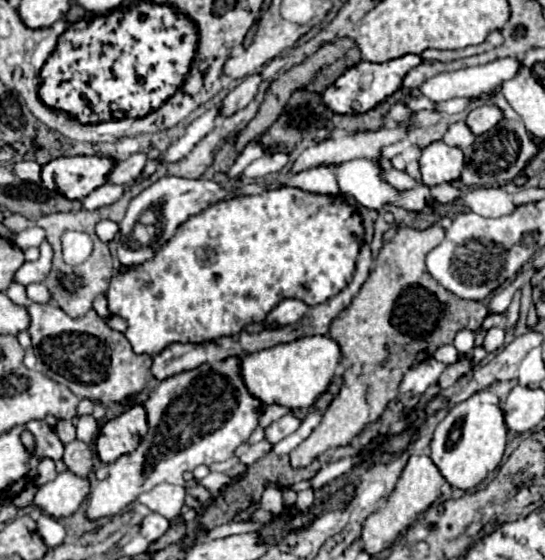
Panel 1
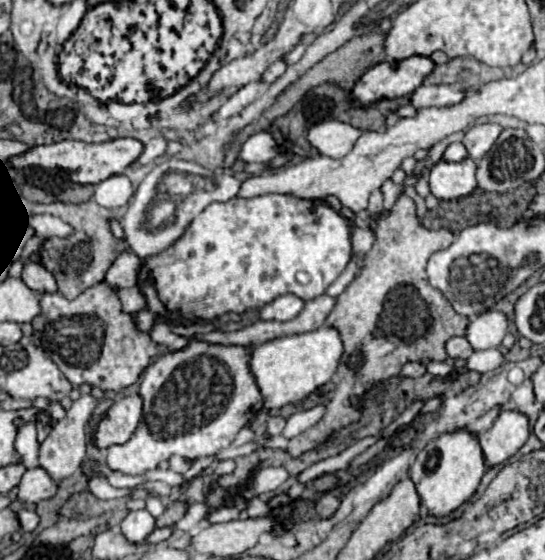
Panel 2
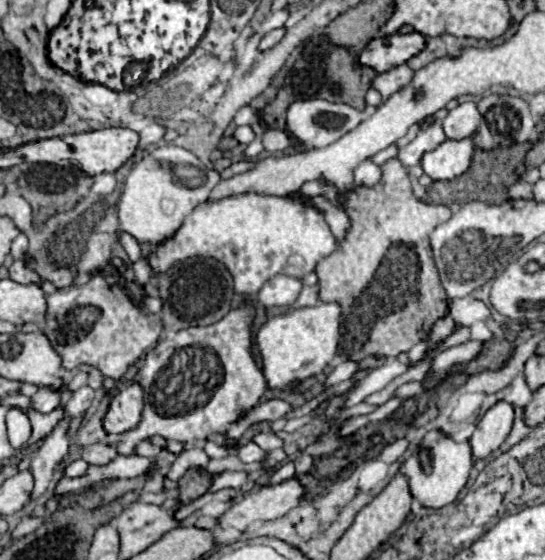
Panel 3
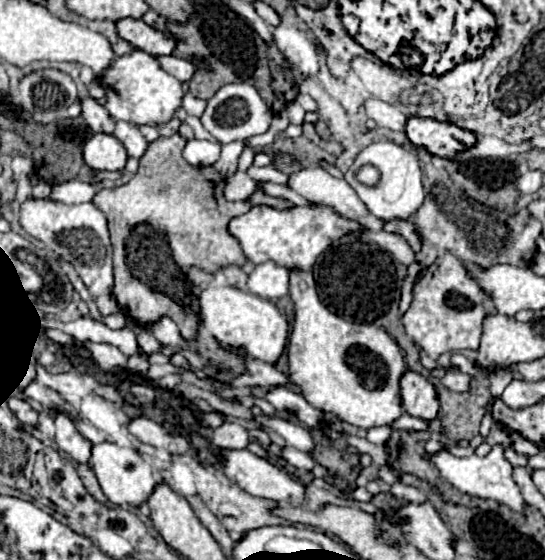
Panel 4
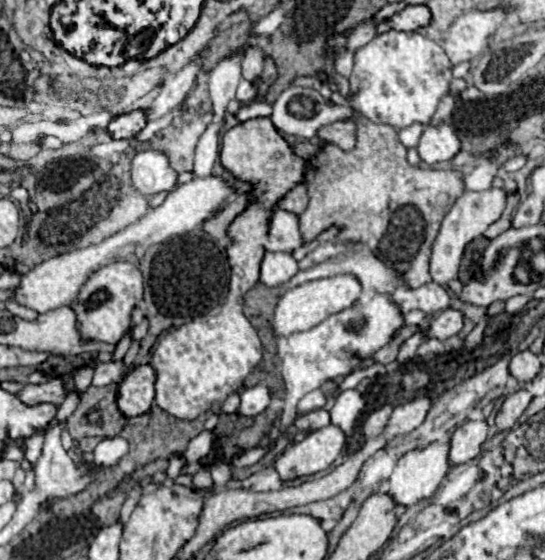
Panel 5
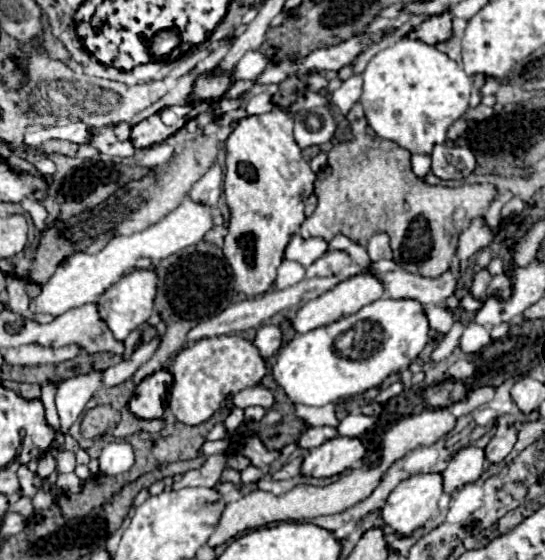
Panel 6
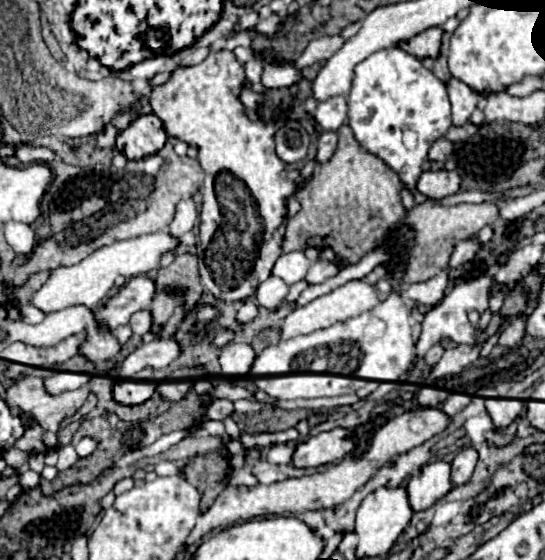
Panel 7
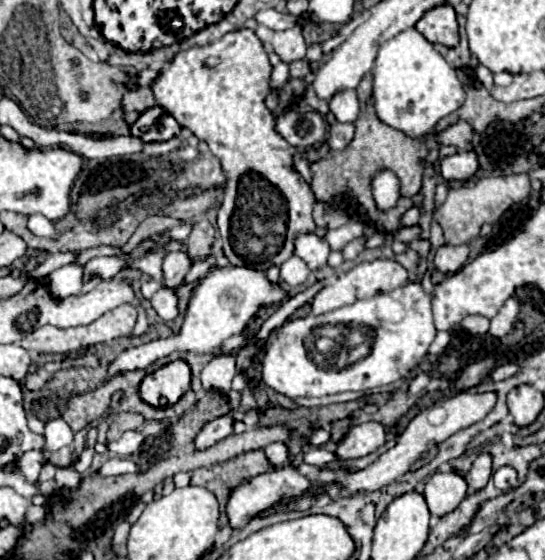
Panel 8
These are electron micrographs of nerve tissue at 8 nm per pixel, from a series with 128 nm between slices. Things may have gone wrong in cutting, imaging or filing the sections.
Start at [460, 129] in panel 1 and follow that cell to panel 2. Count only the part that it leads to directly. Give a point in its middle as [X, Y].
[456, 152]

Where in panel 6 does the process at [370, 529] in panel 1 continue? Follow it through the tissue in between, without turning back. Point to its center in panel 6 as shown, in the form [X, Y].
[368, 559]

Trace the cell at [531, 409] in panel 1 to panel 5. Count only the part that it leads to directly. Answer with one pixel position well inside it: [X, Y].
[466, 444]

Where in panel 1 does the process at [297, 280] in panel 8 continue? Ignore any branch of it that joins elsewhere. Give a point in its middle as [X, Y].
[289, 312]

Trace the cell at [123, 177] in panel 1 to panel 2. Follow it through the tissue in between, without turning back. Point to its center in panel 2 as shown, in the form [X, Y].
[156, 148]

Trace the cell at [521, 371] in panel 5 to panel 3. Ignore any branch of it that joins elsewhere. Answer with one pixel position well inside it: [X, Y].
[538, 371]

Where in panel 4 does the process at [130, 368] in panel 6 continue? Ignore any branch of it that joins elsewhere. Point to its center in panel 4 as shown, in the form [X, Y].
[458, 383]

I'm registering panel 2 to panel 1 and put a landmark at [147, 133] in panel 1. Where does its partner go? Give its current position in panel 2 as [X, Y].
[156, 125]

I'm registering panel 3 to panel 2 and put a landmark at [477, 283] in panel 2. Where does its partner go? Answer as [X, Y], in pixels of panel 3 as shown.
[467, 263]

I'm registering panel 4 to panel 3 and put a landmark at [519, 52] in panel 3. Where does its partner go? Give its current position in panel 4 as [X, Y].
[34, 44]

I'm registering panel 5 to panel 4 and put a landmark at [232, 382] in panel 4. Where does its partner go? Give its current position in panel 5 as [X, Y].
[315, 375]

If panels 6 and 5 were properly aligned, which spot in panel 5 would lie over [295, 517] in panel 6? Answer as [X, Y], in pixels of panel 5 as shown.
[293, 503]

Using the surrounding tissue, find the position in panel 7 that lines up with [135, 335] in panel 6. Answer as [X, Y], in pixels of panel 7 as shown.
[113, 348]

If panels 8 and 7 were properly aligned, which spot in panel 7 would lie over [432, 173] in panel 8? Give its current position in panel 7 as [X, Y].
[414, 194]

